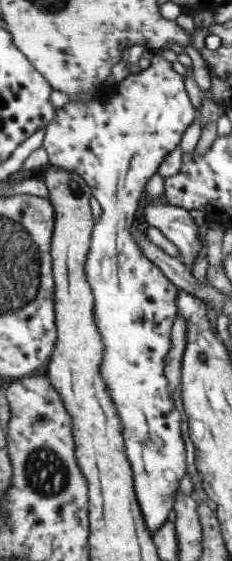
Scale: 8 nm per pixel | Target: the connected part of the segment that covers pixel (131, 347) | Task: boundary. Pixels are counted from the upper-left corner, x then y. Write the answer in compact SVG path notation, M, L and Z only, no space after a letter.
M151 53L151 63L146 69L142 69L139 73L130 73L126 78L115 86L109 88L104 87L101 95L104 98L96 101L85 101L82 102L68 102L58 110L56 110L56 116L50 124L45 127L45 135L43 138L42 146L45 148L49 163L60 169L66 169L68 171L74 171L78 173L85 181L86 184L92 189L92 194L96 200L100 203L102 208L102 214L100 216L100 221L94 224L92 230L92 238L90 238L90 252L88 252L88 260L86 260L86 278L90 287L92 287L92 295L95 299L95 322L98 328L99 334L102 336L102 341L104 345L103 362L101 367L101 376L106 381L106 389L110 391L110 398L114 401L116 409L118 409L118 417L122 419L122 431L123 438L125 439L125 451L128 461L130 461L130 466L132 467L134 490L142 510L142 516L148 526L148 530L153 534L162 526L162 524L168 521L168 514L172 512L175 496L179 490L180 479L186 475L186 448L184 442L181 438L180 425L182 422L182 414L177 410L176 405L172 398L170 398L170 393L168 390L168 380L164 376L164 359L168 355L168 351L171 346L171 329L177 317L177 307L176 298L178 293L178 288L175 284L172 284L162 271L148 260L143 255L143 252L138 248L138 243L132 238L132 233L130 233L130 226L135 223L135 216L140 213L140 198L145 194L146 183L150 180L150 177L154 176L157 172L160 163L176 149L176 146L180 144L180 139L182 134L190 124L192 124L195 118L194 104L192 100L188 97L187 91L185 90L185 77L178 74L176 70L172 67L172 63L162 57L161 54Z

